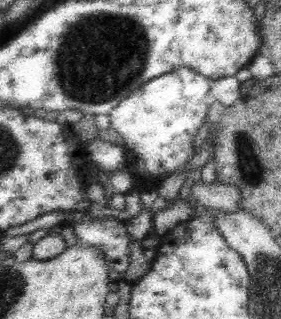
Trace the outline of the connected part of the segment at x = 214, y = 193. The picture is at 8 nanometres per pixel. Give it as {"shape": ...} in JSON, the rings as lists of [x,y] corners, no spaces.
{"shape":[[[217,180],[214,183],[195,182],[189,190],[199,205],[224,212],[243,211],[243,197],[236,186]]]}

